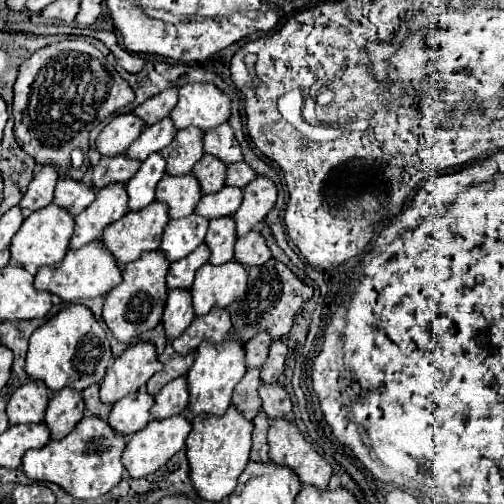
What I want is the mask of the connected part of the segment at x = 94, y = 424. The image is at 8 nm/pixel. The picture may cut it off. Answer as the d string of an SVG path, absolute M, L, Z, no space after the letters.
M86 414L66 438L52 440L42 450L28 450L22 458L22 470L30 480L58 484L74 498L98 498L110 492L122 480L124 448L124 436L114 434L106 420Z

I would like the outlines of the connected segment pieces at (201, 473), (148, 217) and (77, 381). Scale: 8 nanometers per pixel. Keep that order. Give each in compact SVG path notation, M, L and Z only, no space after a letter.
M230 406L224 416L202 414L192 420L192 432L186 438L186 458L192 486L200 498L208 502L220 502L234 492L238 476L248 464L252 428L252 422L248 422L234 406Z
M160 202L148 204L140 212L128 212L120 222L104 230L102 242L118 262L118 266L140 258L142 252L154 252L160 246L160 234L168 224L166 206Z
M70 304L32 334L26 354L26 374L32 380L44 382L52 392L66 386L82 392L84 388L102 382L110 358L112 352L104 326L94 320L86 306Z

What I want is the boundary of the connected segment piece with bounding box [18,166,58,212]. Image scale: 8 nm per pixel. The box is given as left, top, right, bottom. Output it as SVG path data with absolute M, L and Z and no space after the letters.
M42 166L38 170L38 174L32 178L28 192L24 194L24 198L20 200L20 208L26 212L34 212L40 210L44 206L48 206L54 200L54 186L56 186L58 174L52 166Z

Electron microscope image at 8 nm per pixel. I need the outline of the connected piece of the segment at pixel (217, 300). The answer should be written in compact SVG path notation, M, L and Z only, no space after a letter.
M236 260L222 266L204 264L196 272L196 280L190 288L196 316L204 316L212 308L226 308L232 304L240 294L244 294L246 282L248 272Z

